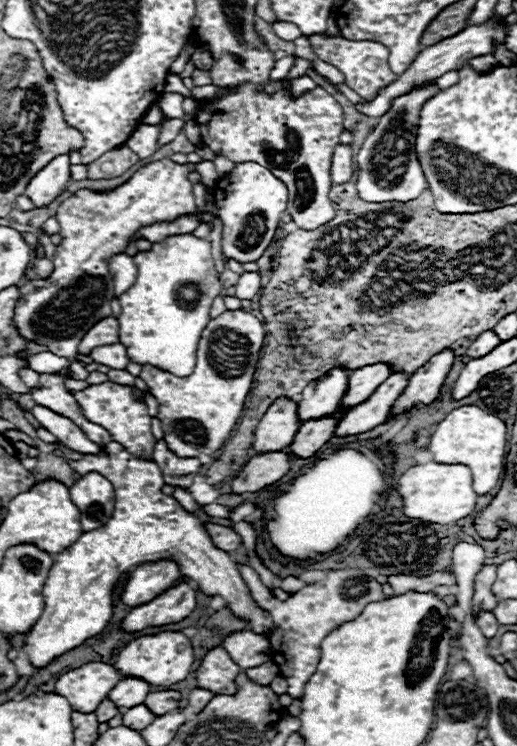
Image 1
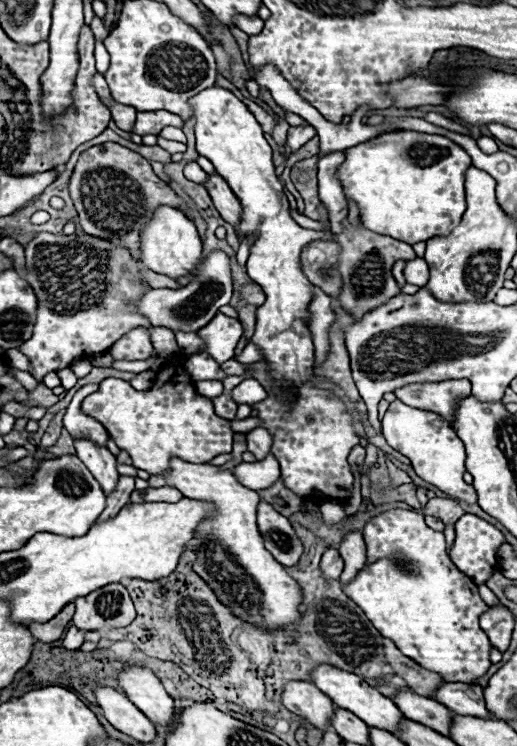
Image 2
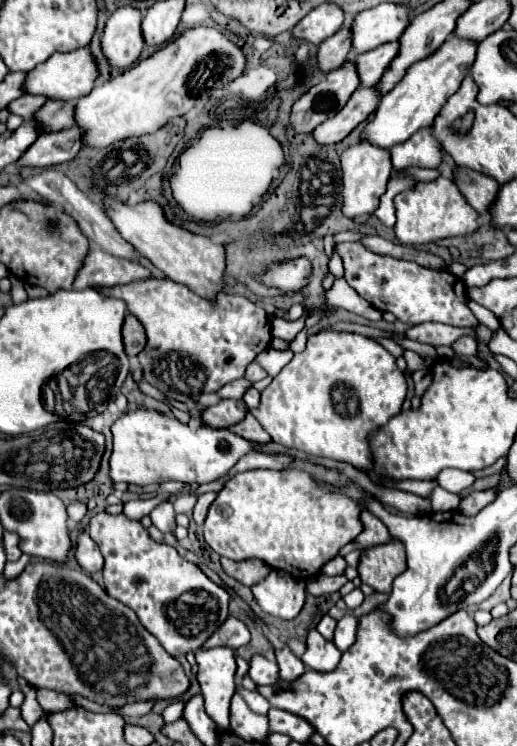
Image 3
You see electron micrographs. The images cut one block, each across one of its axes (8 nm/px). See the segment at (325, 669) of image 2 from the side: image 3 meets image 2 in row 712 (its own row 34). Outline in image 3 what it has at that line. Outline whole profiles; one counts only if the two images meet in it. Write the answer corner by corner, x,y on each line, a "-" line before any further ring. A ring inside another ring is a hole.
384,2
360,12
352,22
352,52
362,54
384,42
398,40
410,24
410,8

